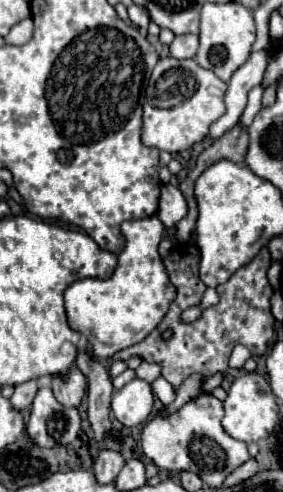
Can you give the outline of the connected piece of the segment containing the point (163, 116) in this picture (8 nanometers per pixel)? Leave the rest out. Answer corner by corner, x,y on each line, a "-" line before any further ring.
161,58
151,74
147,94
145,94
145,104
143,104
143,144
153,146
159,150
167,152
183,152
189,150
195,142
201,142
209,134
209,126
225,114
225,88
227,84
217,78
211,70
203,70
193,58
189,60
177,60
177,58

